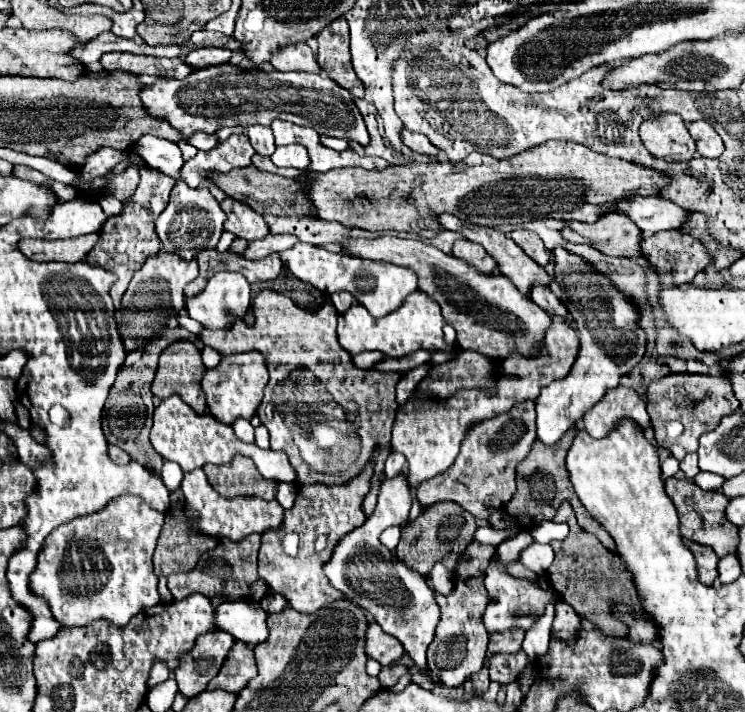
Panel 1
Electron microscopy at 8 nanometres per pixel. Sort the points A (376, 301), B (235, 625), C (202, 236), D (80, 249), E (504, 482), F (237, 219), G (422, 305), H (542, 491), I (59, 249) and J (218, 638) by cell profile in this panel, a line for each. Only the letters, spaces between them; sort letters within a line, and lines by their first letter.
A
B
C
D I
E
F
G
H
J

